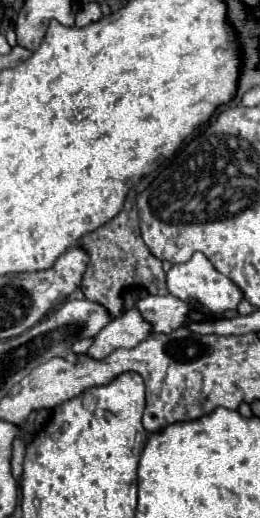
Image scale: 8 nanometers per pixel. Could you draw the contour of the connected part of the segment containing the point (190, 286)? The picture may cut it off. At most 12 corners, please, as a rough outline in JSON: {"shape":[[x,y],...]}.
{"shape":[[200,252],[166,274],[168,292],[210,314],[234,310],[242,290]]}

